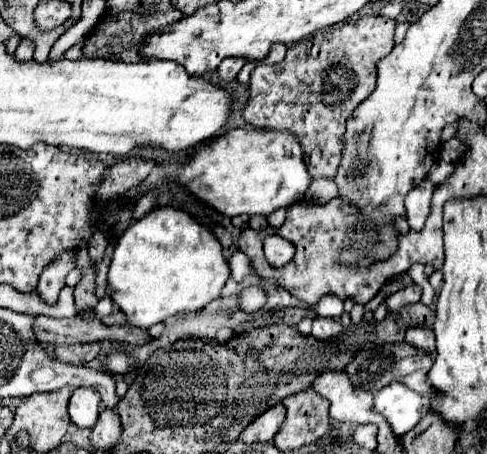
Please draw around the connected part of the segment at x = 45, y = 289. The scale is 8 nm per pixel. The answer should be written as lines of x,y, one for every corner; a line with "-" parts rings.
65,251
63,255
59,255
57,263
47,267
47,271
43,271
43,275
39,277
37,295
45,303
51,303
51,305
57,303
59,291
65,287
65,277
67,277
67,273
71,269
75,269
75,253
73,251

